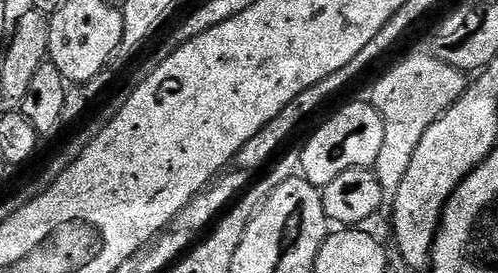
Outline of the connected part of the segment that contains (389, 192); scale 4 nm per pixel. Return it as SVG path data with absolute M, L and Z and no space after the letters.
M420 52L399 63L374 86L369 101L382 118L385 135L373 169L381 184L384 201L394 201L422 136L467 90L469 82L465 78L464 71Z

